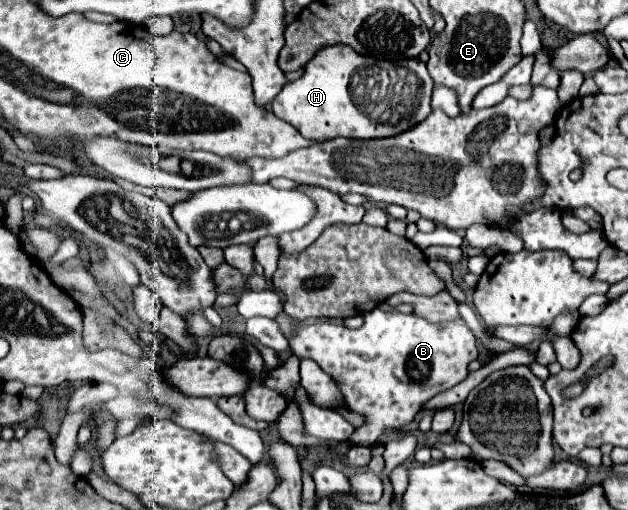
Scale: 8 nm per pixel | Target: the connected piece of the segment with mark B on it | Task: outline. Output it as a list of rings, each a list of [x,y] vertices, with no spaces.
[[[376,308],[364,316],[364,324],[358,330],[318,320],[300,328],[294,336],[292,318],[282,312],[276,322],[290,338],[294,354],[312,358],[326,370],[344,392],[348,408],[364,416],[364,426],[350,436],[354,444],[372,446],[384,430],[398,430],[410,424],[424,402],[462,382],[468,376],[468,362],[478,356],[476,338],[462,318],[452,324],[428,324],[412,314],[386,314]]]

